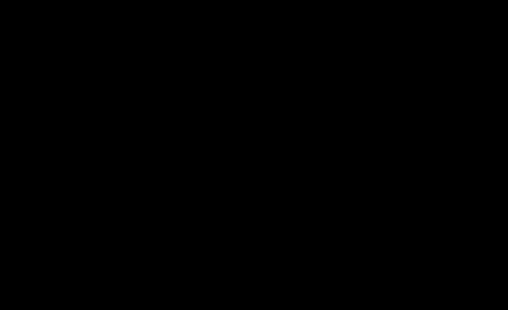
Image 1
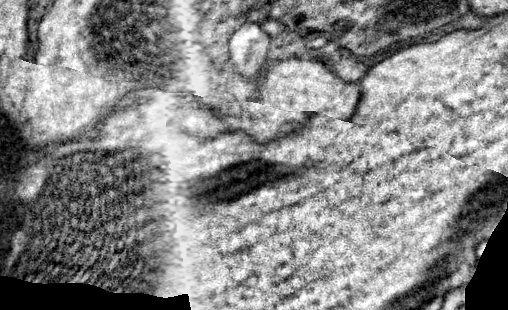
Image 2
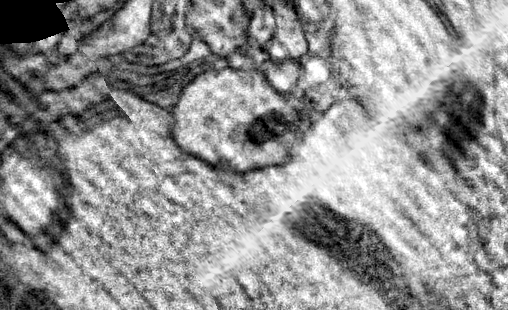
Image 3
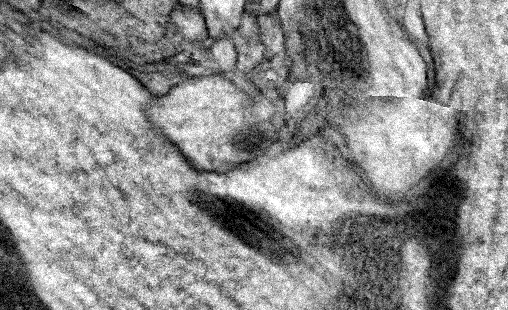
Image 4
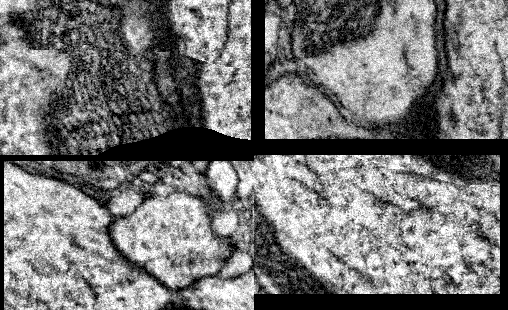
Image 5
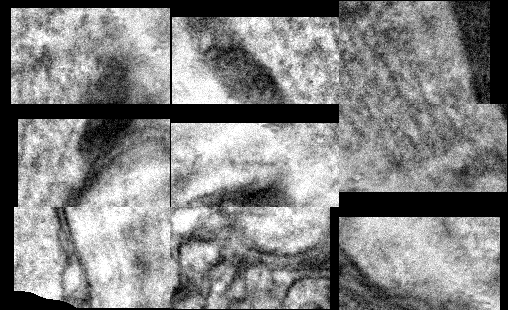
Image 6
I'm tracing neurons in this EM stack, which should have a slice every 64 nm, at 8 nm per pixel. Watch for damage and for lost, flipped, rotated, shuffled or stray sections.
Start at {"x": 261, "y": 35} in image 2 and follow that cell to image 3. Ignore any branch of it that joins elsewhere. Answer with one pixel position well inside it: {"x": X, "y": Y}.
{"x": 262, "y": 28}

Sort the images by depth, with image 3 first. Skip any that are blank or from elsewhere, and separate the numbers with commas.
3, 6, 4, 5, 2

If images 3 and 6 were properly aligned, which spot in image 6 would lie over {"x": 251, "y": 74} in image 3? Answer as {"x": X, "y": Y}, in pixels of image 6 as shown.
{"x": 242, "y": 238}

